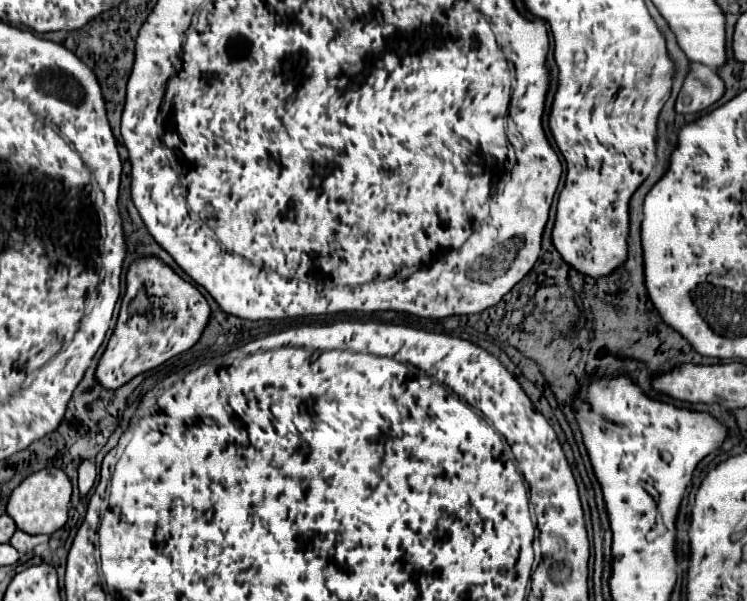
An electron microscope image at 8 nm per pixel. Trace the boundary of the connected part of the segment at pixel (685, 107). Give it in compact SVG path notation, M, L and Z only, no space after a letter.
M689 63L689 73L683 81L681 95L675 101L677 113L697 113L711 107L721 95L725 87L721 77L701 63Z

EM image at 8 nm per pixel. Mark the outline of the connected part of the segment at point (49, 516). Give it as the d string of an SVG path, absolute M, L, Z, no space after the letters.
M47 467L29 475L21 485L17 485L7 501L7 513L13 517L17 527L29 535L53 535L69 519L71 501L71 481L59 467Z

